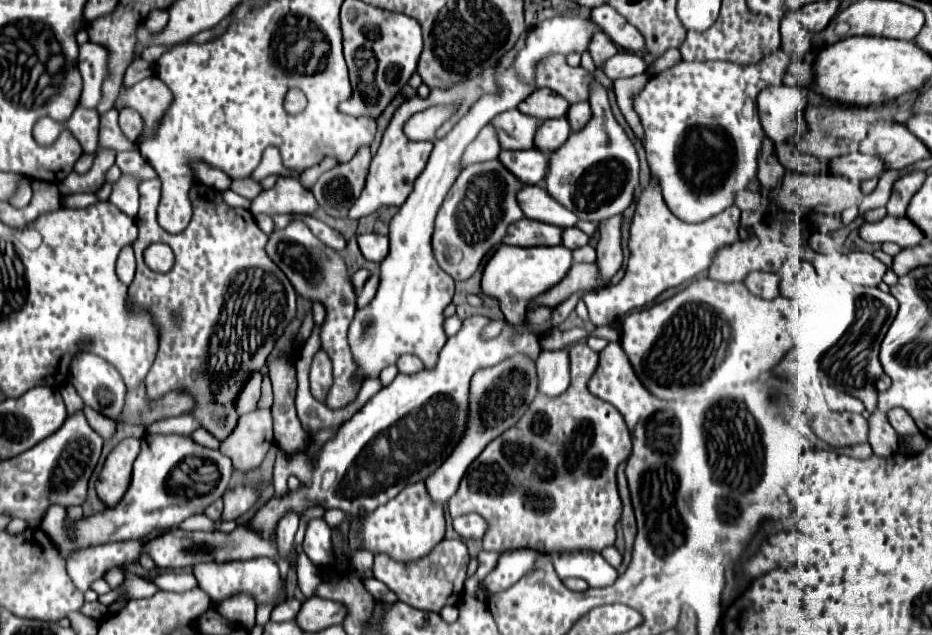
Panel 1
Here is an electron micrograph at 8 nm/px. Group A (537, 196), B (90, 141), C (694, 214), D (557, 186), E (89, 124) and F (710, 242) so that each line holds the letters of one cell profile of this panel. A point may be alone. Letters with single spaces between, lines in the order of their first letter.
A
B E
C
D
F

